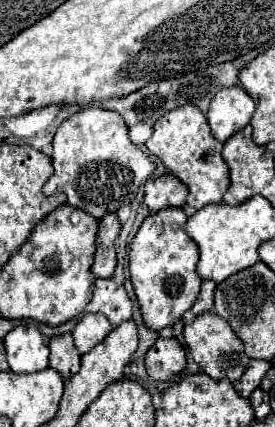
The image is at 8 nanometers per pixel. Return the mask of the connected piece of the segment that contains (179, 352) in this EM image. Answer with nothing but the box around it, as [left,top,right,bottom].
[145,338,185,380]

